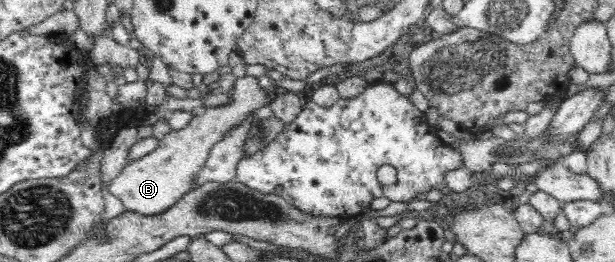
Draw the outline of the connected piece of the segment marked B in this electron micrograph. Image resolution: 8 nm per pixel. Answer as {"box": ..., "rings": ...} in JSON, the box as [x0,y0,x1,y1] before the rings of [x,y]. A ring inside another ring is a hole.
{"box":[107,75,274,215],"rings":[[[247,75],[237,77],[227,95],[229,102],[216,107],[204,107],[201,114],[193,113],[187,126],[172,129],[159,141],[155,151],[139,161],[126,163],[120,175],[107,185],[109,194],[121,201],[124,210],[139,215],[158,215],[175,205],[193,190],[193,179],[201,171],[215,143],[219,143],[229,131],[237,129],[249,115],[270,106],[274,98],[272,91],[259,84],[259,78]]]}

